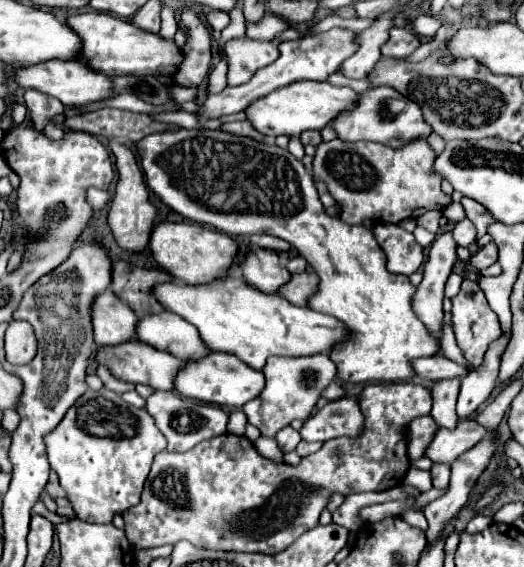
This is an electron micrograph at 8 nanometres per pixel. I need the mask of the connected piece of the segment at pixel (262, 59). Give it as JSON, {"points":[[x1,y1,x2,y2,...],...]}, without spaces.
{"points":[[248,37,232,39,226,43,228,85,242,85,250,77,278,59,278,47,270,41,254,41]]}

